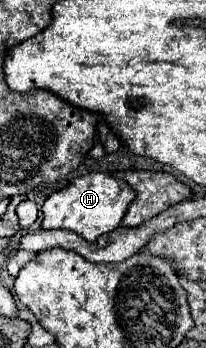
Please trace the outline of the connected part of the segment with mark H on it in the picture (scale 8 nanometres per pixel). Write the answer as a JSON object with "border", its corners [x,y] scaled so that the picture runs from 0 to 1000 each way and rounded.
{"border":[[[432,494],[413,506],[364,511],[335,534],[296,540],[286,552],[248,557],[209,586],[209,661],[277,661],[325,655],[345,667],[374,667],[432,695],[461,695],[490,672],[519,672],[558,661],[607,609],[617,592],[655,575],[655,546],[578,511],[519,500],[519,494]]]}

